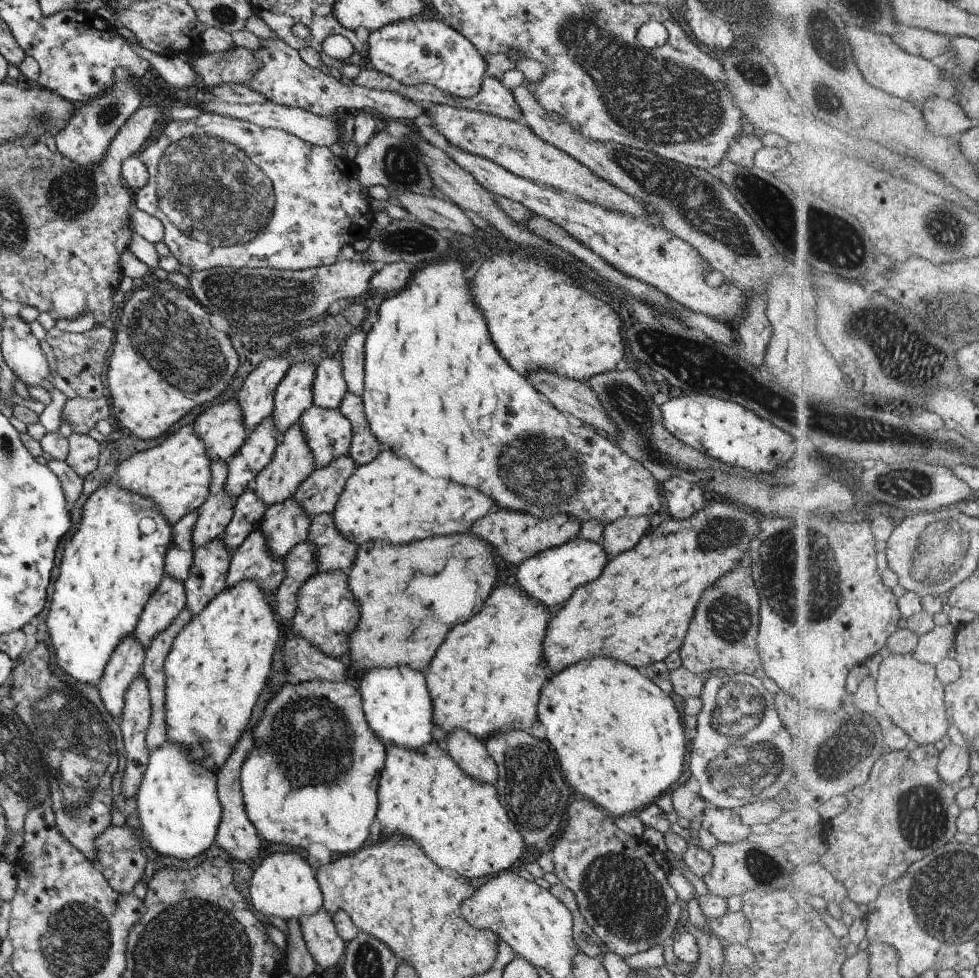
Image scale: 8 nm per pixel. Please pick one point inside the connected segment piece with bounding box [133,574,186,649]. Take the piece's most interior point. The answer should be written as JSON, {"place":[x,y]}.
{"place":[165,602]}

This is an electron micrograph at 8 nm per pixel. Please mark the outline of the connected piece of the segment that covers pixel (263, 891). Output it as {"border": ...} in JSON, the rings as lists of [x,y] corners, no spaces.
{"border":[[[273,852],[259,862],[250,880],[249,902],[261,914],[277,916],[285,921],[309,916],[323,904],[315,875],[307,861],[295,852]]]}

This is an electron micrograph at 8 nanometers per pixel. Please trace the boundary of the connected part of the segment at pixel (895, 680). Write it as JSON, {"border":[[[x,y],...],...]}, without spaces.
{"border":[[[891,654],[880,664],[876,687],[880,706],[893,718],[895,726],[908,732],[914,745],[933,745],[950,730],[946,686],[938,678],[935,665],[921,662],[914,654]]]}

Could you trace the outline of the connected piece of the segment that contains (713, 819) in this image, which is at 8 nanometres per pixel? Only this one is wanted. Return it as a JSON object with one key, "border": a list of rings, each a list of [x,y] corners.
{"border":[[[707,806],[701,814],[705,828],[719,843],[731,844],[747,838],[749,826],[744,825],[736,810]]]}

